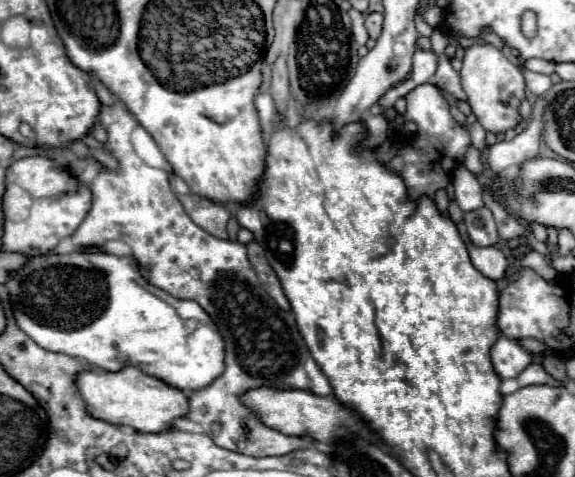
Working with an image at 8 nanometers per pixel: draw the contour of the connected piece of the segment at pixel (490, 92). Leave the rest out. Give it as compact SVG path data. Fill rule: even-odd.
M473 44L465 50L461 68L461 86L467 94L467 102L489 132L505 132L519 122L519 102L525 98L525 78L521 70L493 44Z

